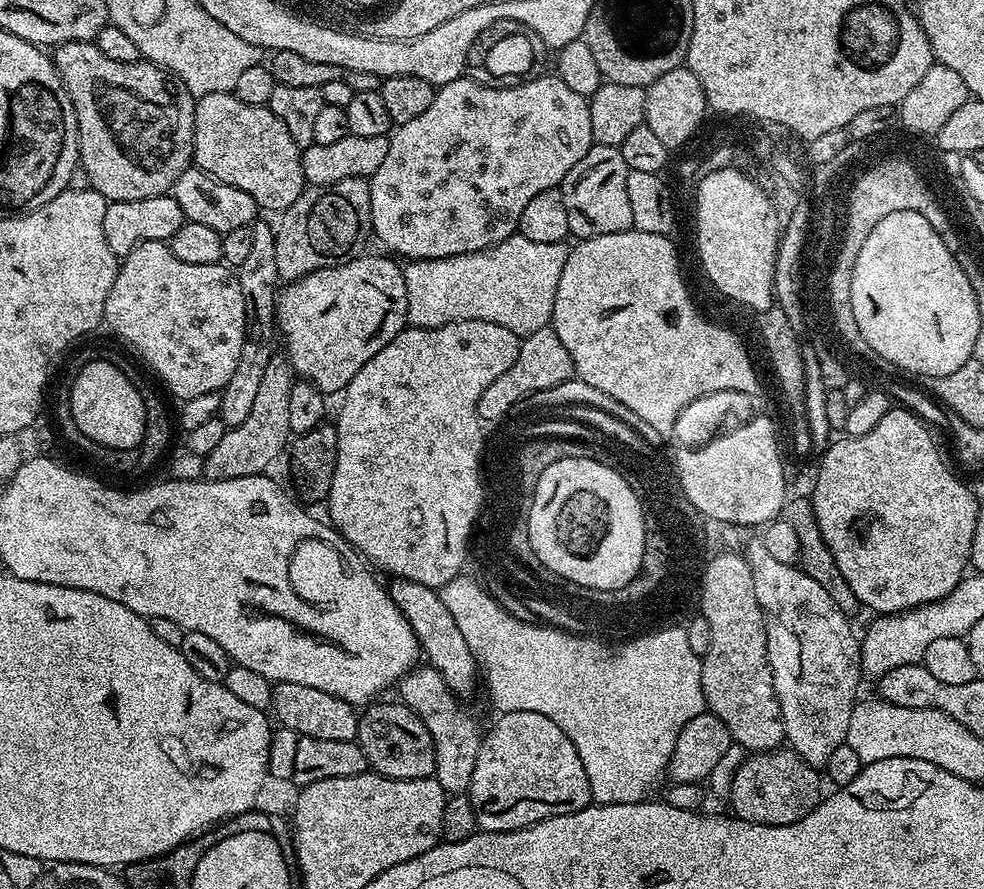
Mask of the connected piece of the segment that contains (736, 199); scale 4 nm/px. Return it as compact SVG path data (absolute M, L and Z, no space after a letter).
M733 167L716 169L712 173L706 174L701 178L694 193L696 193L696 220L700 223L700 235L697 236L696 240L700 243L701 262L708 264L708 273L706 274L707 279L717 279L719 285L724 287L727 293L733 293L739 300L745 301L748 310L755 310L755 308L757 308L756 312L760 314L767 311L769 308L773 307L774 304L774 287L772 288L772 279L776 280L778 276L776 273L776 260L778 257L778 245L782 235L782 227L777 216L778 208L774 203L774 200L771 200L770 197L772 196L762 189L755 180L749 177L747 172Z

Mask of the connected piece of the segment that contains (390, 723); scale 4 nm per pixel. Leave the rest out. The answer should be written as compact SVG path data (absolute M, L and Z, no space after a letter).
M372 702L359 713L355 741L368 759L368 767L378 776L391 780L427 780L436 775L434 738L430 730L403 702Z

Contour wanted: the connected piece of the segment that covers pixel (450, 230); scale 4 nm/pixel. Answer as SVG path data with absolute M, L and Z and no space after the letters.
M536 74L531 78L521 79L514 86L505 88L491 84L479 84L471 78L461 78L441 84L436 88L434 102L418 118L410 118L410 122L399 125L388 136L388 149L382 166L368 180L370 210L372 211L371 231L385 244L389 253L397 257L404 256L405 261L409 260L433 260L434 258L450 258L458 254L470 254L478 250L486 250L506 238L517 235L522 210L534 198L534 194L542 194L542 190L559 188L564 183L566 174L585 156L592 148L592 127L590 126L590 110L588 100L582 94L574 94L566 82L562 82L555 74Z

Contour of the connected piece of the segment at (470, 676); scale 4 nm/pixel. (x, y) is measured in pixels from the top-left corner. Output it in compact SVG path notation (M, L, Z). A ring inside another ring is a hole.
M396 578L391 583L387 585L388 596L394 606L398 606L406 622L410 622L416 641L420 643L421 653L426 660L428 656L427 663L439 670L446 686L456 697L465 698L470 695L476 688L476 680L478 684L478 665L470 646L466 646L466 638L462 638L462 630L458 630L458 622L454 622L450 610L446 610L440 594L430 586L422 586L422 582Z

